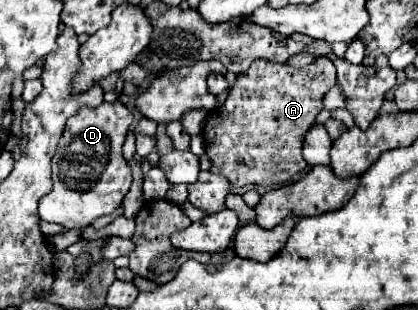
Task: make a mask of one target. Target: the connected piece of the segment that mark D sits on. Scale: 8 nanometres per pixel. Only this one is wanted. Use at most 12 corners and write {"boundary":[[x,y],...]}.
{"boundary":[[121,102],[81,108],[39,216],[83,228],[129,192]]}

